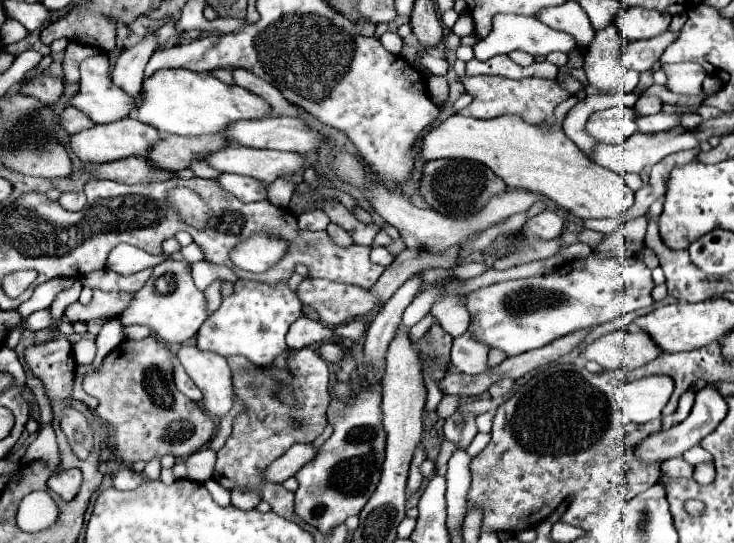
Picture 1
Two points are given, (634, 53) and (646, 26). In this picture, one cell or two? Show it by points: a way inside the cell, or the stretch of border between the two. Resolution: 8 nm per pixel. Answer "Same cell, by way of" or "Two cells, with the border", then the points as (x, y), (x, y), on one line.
Two cells, with the border (627, 40), (644, 40), (654, 38), (659, 36), (659, 34), (663, 34), (663, 32), (668, 31)

